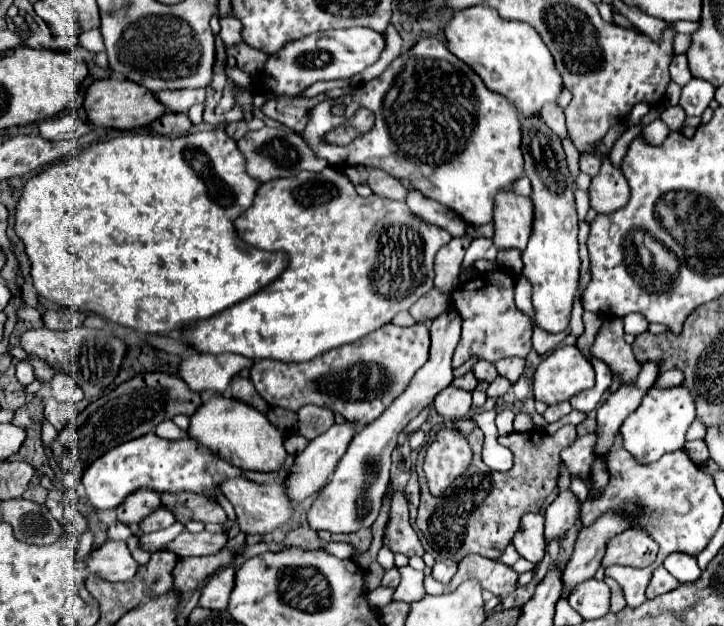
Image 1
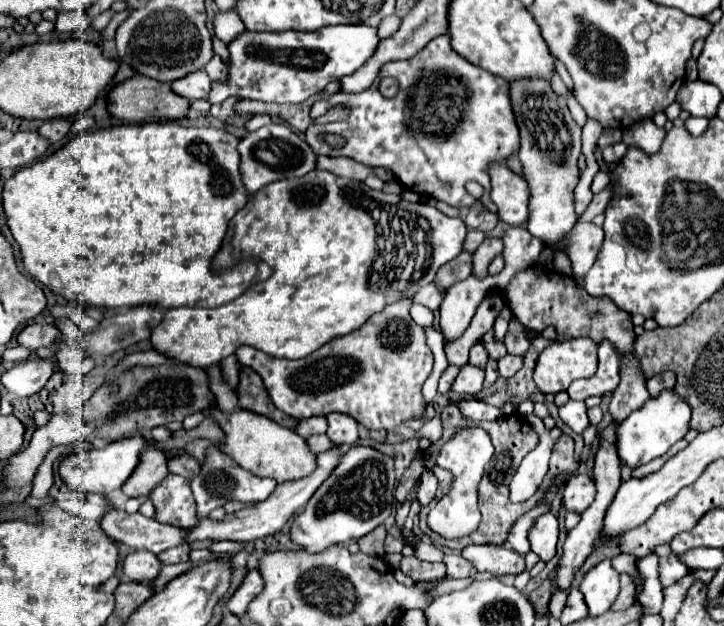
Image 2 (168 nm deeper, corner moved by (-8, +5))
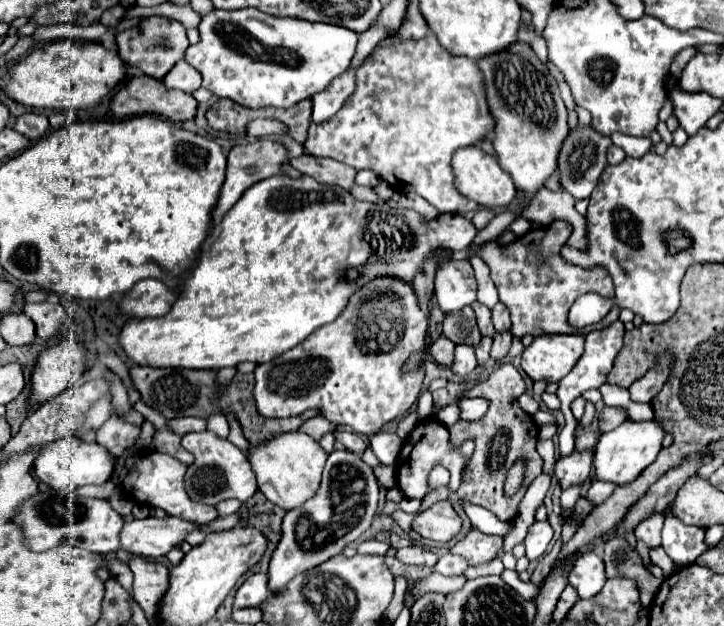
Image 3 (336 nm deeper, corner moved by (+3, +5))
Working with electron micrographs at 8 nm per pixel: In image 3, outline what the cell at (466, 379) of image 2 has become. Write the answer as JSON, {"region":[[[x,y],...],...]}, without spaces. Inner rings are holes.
{"region":[[[457,346],[455,348],[455,362],[451,366],[453,374],[457,376],[469,376],[477,366],[475,350],[471,346]]]}

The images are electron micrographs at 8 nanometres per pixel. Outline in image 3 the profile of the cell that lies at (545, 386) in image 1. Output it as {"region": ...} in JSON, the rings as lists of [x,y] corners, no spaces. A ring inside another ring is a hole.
{"region":[[[553,334],[537,336],[531,346],[525,348],[521,368],[533,382],[559,382],[581,358],[585,338],[577,334]]]}

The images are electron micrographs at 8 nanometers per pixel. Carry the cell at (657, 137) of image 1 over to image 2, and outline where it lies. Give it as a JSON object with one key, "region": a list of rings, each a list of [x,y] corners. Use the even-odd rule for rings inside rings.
{"region":[[[642,120],[642,122],[638,122],[638,124],[624,130],[622,142],[626,146],[636,146],[642,152],[654,154],[654,152],[660,150],[664,136],[666,136],[664,128],[658,128],[652,120]]]}

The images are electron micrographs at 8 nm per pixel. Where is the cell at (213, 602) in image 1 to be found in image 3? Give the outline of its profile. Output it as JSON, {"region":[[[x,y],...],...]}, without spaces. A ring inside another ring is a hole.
{"region":[[[253,574],[239,586],[233,600],[233,608],[253,608],[269,596],[271,590],[267,586],[267,574]]]}

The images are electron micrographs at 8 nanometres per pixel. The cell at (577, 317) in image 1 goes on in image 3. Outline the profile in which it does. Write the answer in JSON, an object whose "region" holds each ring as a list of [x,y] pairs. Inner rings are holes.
{"region":[[[541,190],[529,204],[523,204],[523,192],[517,192],[517,202],[521,209],[521,216],[529,222],[538,222],[547,226],[555,220],[569,220],[573,224],[573,234],[567,240],[567,246],[585,250],[587,246],[587,218],[583,218],[575,210],[575,200],[569,192],[559,190]]]}

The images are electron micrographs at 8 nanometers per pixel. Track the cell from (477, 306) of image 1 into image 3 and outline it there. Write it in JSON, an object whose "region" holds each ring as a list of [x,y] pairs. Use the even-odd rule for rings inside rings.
{"region":[[[441,334],[437,340],[433,340],[431,344],[431,356],[437,364],[443,364],[443,366],[451,366],[453,364],[453,352],[455,352],[455,344],[445,336]]]}

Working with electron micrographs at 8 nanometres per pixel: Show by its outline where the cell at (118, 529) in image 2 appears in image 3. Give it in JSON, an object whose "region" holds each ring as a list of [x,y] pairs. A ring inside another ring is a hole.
{"region":[[[41,484],[41,490],[37,496],[29,498],[29,502],[21,506],[15,520],[23,526],[27,544],[35,552],[55,548],[59,544],[69,544],[69,546],[85,548],[91,552],[111,554],[121,548],[119,534],[121,534],[121,528],[125,526],[123,516],[115,512],[107,500],[55,492],[55,490],[49,490],[45,484]]]}

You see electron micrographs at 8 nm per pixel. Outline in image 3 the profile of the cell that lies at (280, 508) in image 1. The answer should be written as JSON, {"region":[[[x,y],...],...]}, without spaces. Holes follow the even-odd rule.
{"region":[[[209,430],[189,432],[181,438],[181,444],[195,456],[195,462],[185,472],[185,490],[191,500],[215,506],[221,500],[235,498],[239,502],[247,502],[255,496],[257,482],[255,482],[251,464],[249,464],[247,456],[235,444],[231,444],[225,438],[215,436]]]}

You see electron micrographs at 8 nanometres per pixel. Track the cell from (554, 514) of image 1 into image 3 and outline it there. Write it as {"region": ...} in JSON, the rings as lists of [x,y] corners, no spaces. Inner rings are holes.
{"region":[[[591,450],[585,452],[573,452],[567,458],[557,460],[555,464],[555,476],[557,482],[561,486],[561,490],[567,490],[571,486],[579,486],[589,478],[589,470],[591,470]]]}

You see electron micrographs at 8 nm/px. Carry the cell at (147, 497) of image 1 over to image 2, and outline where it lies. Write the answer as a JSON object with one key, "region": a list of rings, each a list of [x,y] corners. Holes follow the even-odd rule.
{"region":[[[148,438],[148,442],[150,446],[144,450],[144,454],[140,454],[140,464],[136,466],[136,472],[132,472],[132,476],[122,486],[122,492],[128,498],[148,496],[152,488],[168,476],[166,456],[160,454],[160,450],[152,446],[154,442],[152,438]]]}

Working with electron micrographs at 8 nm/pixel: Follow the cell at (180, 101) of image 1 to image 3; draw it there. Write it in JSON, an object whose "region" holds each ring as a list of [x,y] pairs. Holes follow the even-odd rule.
{"region":[[[181,60],[171,68],[171,72],[167,72],[167,76],[163,78],[163,84],[167,88],[193,94],[195,90],[201,88],[201,74],[193,66],[189,66],[185,60]]]}

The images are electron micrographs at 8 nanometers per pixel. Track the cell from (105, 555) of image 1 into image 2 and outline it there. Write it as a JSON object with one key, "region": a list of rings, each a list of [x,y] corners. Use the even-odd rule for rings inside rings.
{"region":[[[134,552],[124,558],[124,574],[132,580],[140,580],[144,584],[152,582],[160,574],[160,560],[152,552]]]}

